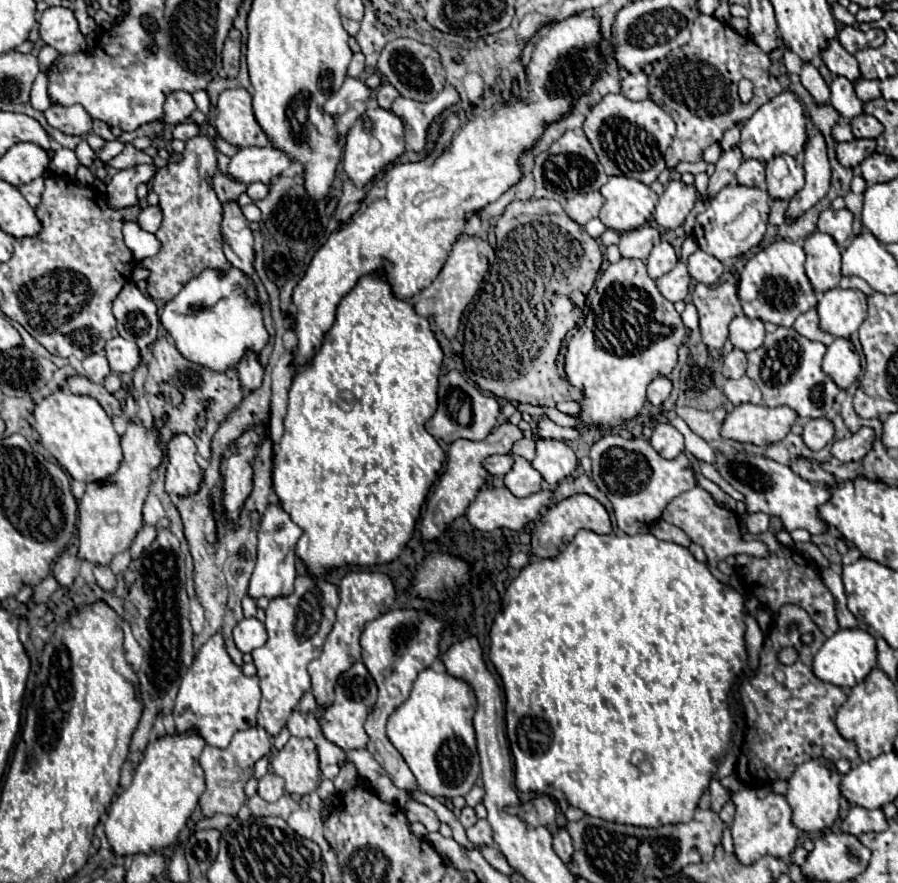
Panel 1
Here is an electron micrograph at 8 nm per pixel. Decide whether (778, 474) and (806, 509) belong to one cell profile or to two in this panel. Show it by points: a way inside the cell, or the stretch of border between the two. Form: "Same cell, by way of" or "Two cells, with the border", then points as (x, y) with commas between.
Same cell, by way of (788, 496)

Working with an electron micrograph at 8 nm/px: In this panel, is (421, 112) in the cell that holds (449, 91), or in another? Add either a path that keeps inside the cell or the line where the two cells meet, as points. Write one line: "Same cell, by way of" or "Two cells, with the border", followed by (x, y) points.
Same cell, by way of (424, 120), (419, 113)

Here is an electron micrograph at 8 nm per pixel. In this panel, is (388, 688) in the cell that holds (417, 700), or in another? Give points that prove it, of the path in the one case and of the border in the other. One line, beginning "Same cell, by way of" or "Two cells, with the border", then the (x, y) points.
Two cells, with the border (400, 752), (388, 739), (386, 733), (388, 717), (396, 710), (396, 707), (399, 707), (406, 701), (420, 671), (428, 667), (434, 667)

